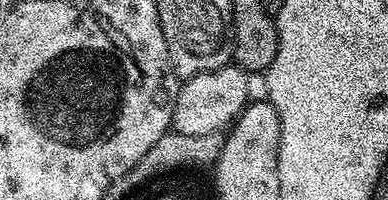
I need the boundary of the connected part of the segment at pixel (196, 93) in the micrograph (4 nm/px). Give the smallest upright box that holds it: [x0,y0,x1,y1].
[171,65,252,135]

